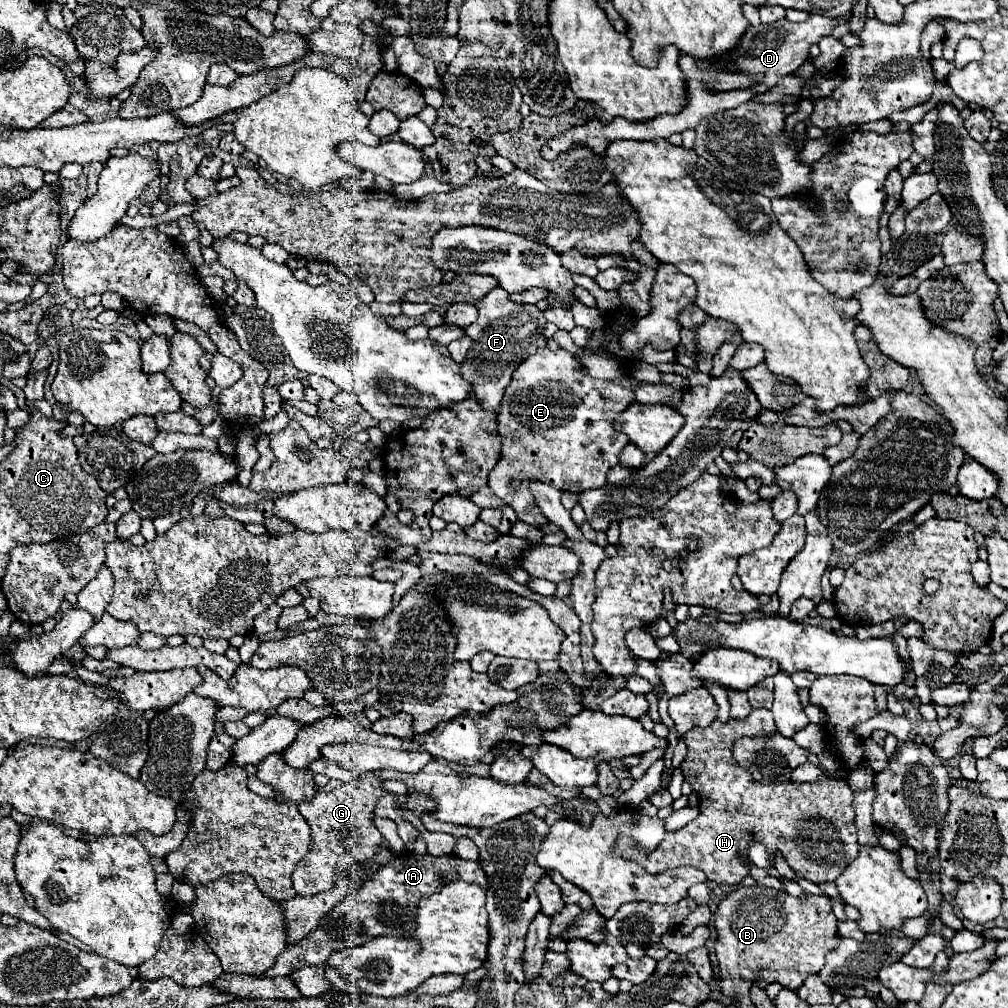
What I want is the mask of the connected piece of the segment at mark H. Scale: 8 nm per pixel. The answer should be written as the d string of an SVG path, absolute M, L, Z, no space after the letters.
M752 710L752 714L746 720L728 720L726 724L720 724L714 720L706 728L688 730L684 734L684 742L688 746L686 760L682 762L680 770L684 774L684 780L692 786L692 790L700 796L698 816L688 822L684 828L676 832L666 832L660 846L650 854L644 856L638 852L638 848L628 840L620 838L618 852L628 858L636 860L642 868L646 868L650 874L662 874L664 870L672 870L678 866L694 866L702 870L708 880L722 884L722 886L738 886L744 876L748 876L748 866L752 864L748 858L748 850L752 844L764 844L768 850L768 862L776 866L776 854L780 852L782 858L788 862L788 866L800 876L814 884L822 882L834 882L848 862L852 862L858 854L858 840L856 840L856 826L854 826L854 792L842 778L830 778L822 776L818 782L812 784L782 784L782 786L764 786L748 774L748 770L740 768L732 754L732 746L736 738L752 738L752 736L768 736L776 732L776 724L770 710Z

